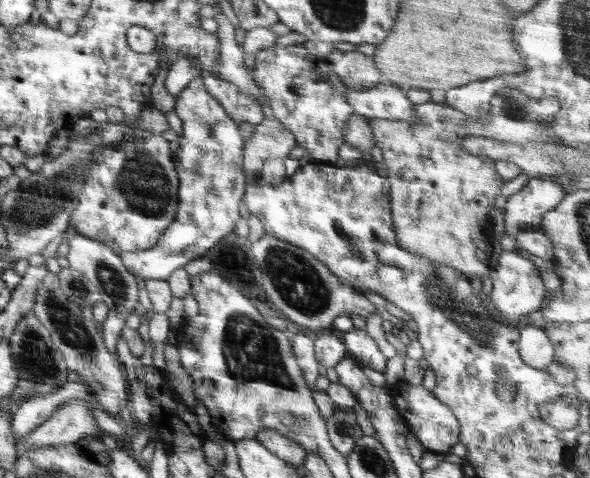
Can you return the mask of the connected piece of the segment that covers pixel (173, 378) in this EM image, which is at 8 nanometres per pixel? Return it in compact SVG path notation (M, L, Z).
M169 342L165 343L164 356L168 380L173 383L182 402L195 413L198 401L195 399L194 389L192 387L194 380L190 377L190 373L181 366L177 347Z

